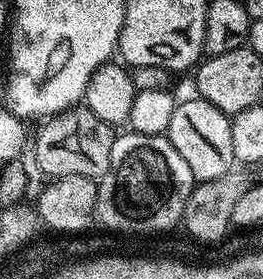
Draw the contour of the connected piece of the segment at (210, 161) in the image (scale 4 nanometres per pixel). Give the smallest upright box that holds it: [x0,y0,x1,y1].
[166,96,235,182]

